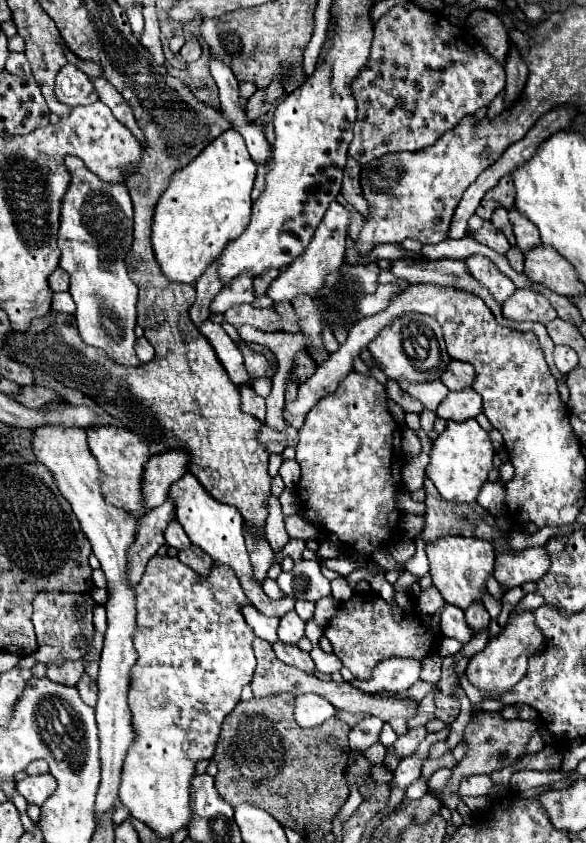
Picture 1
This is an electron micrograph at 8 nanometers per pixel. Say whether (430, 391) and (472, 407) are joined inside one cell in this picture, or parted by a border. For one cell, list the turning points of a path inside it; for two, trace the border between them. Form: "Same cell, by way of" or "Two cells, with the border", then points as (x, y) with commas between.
Two cells, with the border (436, 411), (437, 408), (441, 405), (441, 402), (445, 400), (445, 398), (449, 395), (450, 391)

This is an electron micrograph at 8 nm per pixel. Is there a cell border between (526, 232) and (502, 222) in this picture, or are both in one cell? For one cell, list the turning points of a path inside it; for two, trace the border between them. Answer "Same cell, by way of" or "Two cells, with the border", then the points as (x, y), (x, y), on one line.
Two cells, with the border (509, 210), (509, 220), (511, 221), (513, 232), (515, 233), (516, 245)

